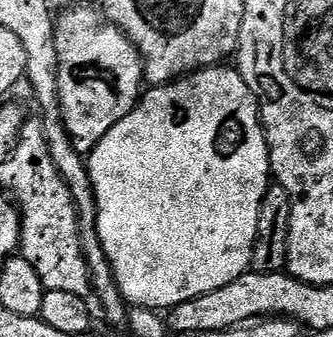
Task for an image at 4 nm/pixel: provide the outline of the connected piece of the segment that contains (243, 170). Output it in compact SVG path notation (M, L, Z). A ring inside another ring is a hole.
M236 68L199 69L168 85L150 88L134 105L133 110L123 115L123 119L119 119L119 123L115 123L115 127L111 127L111 131L107 131L103 139L99 139L99 143L87 155L87 164L97 200L95 226L97 237L100 238L101 246L111 263L113 277L121 288L121 295L130 306L138 309L168 311L179 303L187 303L199 295L219 291L219 287L227 287L227 283L235 283L235 279L250 272L253 248L257 242L261 204L271 184L271 170L269 144L265 138L265 127L261 123L259 102Z

